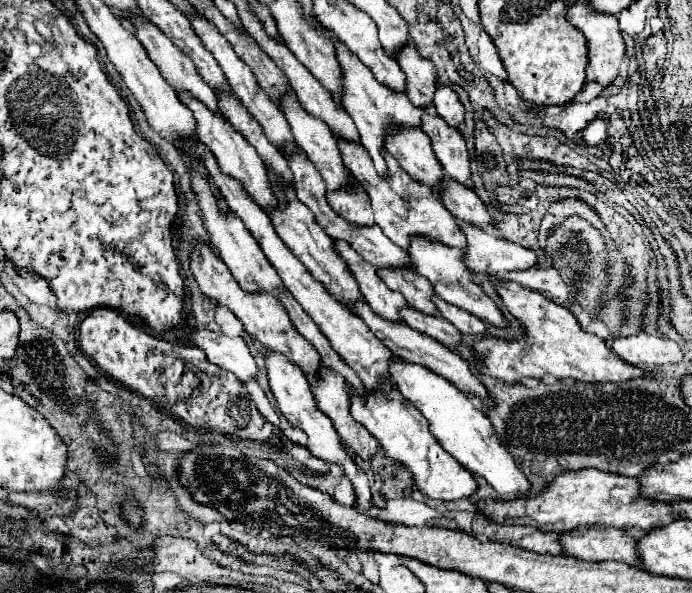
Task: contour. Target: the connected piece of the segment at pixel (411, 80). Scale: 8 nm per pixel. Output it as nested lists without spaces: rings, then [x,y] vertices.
[[[408,45],[396,55],[402,71],[406,73],[406,95],[416,107],[428,107],[436,93],[438,77],[432,61],[418,55],[416,47]]]

